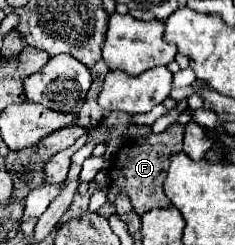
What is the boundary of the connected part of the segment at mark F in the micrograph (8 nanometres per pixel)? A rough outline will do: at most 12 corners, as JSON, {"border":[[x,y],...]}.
{"border":[[184,127],[134,139],[110,165],[108,201],[126,191],[138,215],[168,207],[162,191]]}

